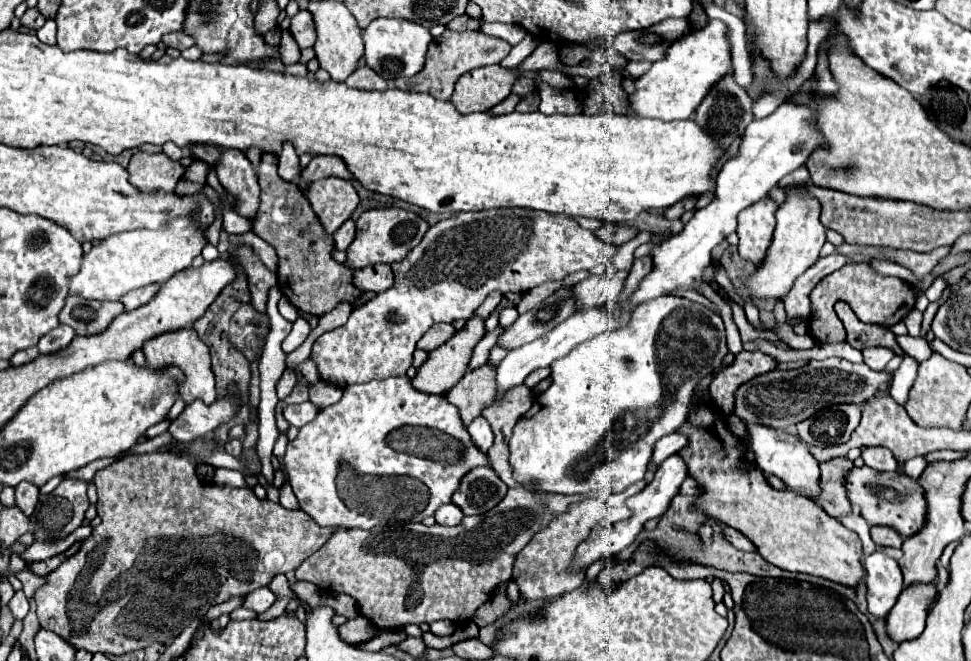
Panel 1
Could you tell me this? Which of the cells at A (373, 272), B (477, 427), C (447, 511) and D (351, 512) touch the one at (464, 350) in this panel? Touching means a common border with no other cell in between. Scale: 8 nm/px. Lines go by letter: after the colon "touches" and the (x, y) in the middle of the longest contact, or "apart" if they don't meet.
A: apart
B: apart
C: apart
D: touches (423, 391)

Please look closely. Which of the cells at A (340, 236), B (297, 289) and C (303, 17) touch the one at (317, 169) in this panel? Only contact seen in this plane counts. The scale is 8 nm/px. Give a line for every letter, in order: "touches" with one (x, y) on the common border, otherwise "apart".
A: apart
B: touches (298, 188)
C: apart

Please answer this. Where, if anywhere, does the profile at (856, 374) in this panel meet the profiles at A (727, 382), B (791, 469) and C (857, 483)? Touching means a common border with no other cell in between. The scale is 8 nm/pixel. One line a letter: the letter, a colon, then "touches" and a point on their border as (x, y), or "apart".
A: touches (747, 381)
B: touches (768, 427)
C: apart

